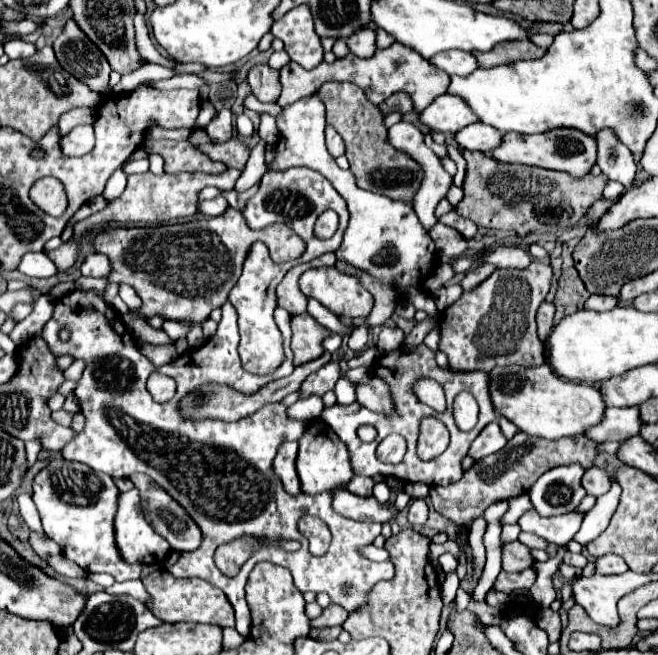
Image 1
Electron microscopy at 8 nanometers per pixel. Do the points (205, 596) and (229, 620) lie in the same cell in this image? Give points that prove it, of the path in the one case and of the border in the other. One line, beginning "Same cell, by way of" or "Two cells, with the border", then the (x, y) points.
Same cell, by way of (220, 603)

